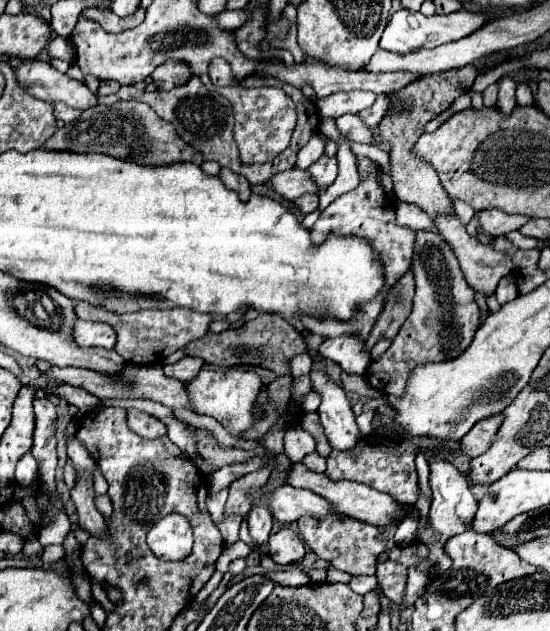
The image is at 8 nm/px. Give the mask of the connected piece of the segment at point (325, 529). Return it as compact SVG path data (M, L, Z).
M344 515L336 517L302 517L298 519L298 533L304 539L304 543L322 559L330 561L336 569L350 575L374 575L376 573L376 557L384 551L386 537L370 523L356 521Z

